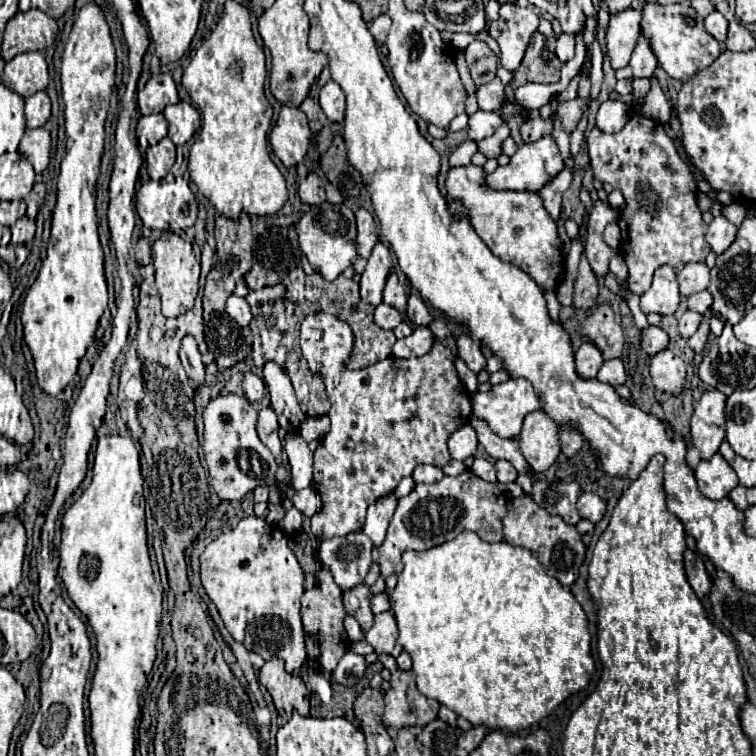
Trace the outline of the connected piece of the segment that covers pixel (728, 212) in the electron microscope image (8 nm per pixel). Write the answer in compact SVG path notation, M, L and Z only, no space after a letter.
M731 203L731 205L727 205L727 207L723 207L723 215L733 223L733 225L741 225L741 221L745 219L745 213L747 213L747 209L743 207L743 205L739 205L739 203Z

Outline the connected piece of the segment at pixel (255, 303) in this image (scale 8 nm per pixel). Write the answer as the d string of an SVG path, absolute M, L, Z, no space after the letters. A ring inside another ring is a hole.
M299 267L299 269L291 271L283 283L279 283L275 287L263 287L263 289L249 291L249 295L245 299L247 299L253 315L249 327L253 334L251 346L255 366L263 368L267 361L275 361L277 365L281 365L287 371L287 375L295 387L297 399L301 403L301 409L307 417L325 415L327 407L331 407L329 395L323 387L323 379L317 373L307 371L307 365L301 361L299 323L309 313L315 313L315 311L333 313L351 325L351 329L355 333L355 345L353 345L349 363L353 369L361 369L361 367L367 367L381 359L391 357L391 347L397 341L393 331L385 331L375 325L373 307L361 301L359 285L353 279L347 279L343 275L339 275L335 281L325 281L321 273L305 275L303 269ZM363 335L365 335L365 343L363 343Z

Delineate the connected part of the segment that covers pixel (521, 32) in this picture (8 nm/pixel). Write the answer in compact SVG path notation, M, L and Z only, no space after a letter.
M515 3L501 5L499 19L489 21L487 33L499 45L499 61L507 71L515 71L521 65L527 43L537 31L539 15L529 7L519 7Z

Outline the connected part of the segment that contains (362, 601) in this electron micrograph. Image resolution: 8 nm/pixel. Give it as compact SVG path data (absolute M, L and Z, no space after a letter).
M359 583L357 587L347 589L343 593L343 607L347 615L355 617L363 631L369 631L373 627L373 611L369 599L371 599L371 587L365 583Z

